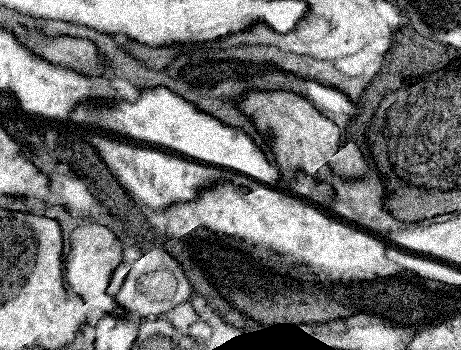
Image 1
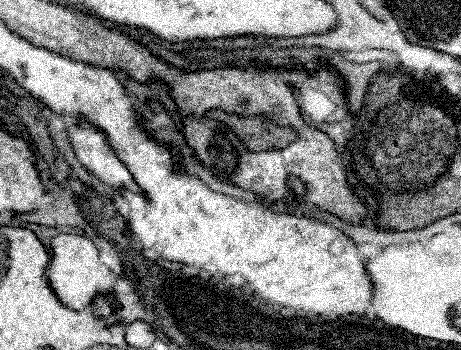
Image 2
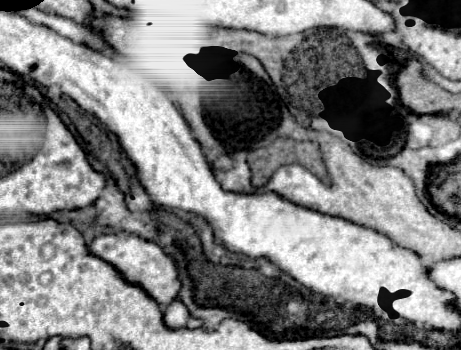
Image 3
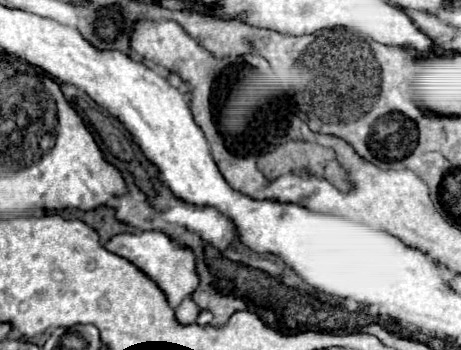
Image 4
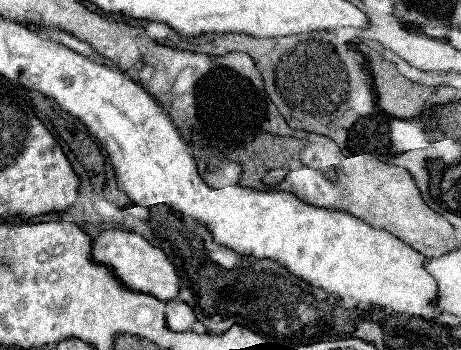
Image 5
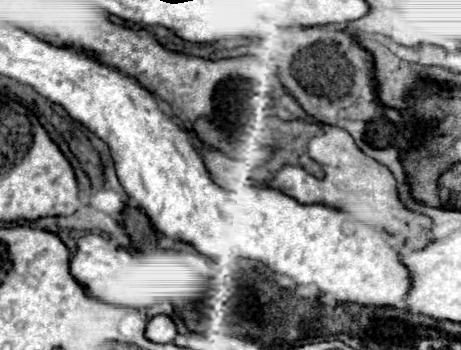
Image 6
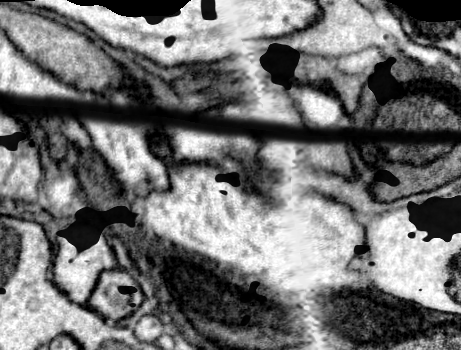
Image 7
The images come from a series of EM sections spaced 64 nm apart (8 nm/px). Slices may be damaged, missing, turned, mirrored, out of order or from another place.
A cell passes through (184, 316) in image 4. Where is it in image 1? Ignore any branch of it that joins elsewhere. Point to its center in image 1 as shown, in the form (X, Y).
(182, 317)

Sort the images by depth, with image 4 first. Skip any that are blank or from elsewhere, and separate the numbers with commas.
4, 3, 5, 6, 2, 7, 1

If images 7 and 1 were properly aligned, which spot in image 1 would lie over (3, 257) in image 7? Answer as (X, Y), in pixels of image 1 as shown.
(25, 254)

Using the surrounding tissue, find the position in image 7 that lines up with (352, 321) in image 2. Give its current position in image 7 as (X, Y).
(362, 293)

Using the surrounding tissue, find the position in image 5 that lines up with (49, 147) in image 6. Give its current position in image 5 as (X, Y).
(39, 143)

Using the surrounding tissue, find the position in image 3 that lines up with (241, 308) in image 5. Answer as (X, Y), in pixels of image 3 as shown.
(230, 310)

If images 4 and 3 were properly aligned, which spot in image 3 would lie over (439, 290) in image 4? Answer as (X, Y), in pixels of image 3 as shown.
(433, 284)

